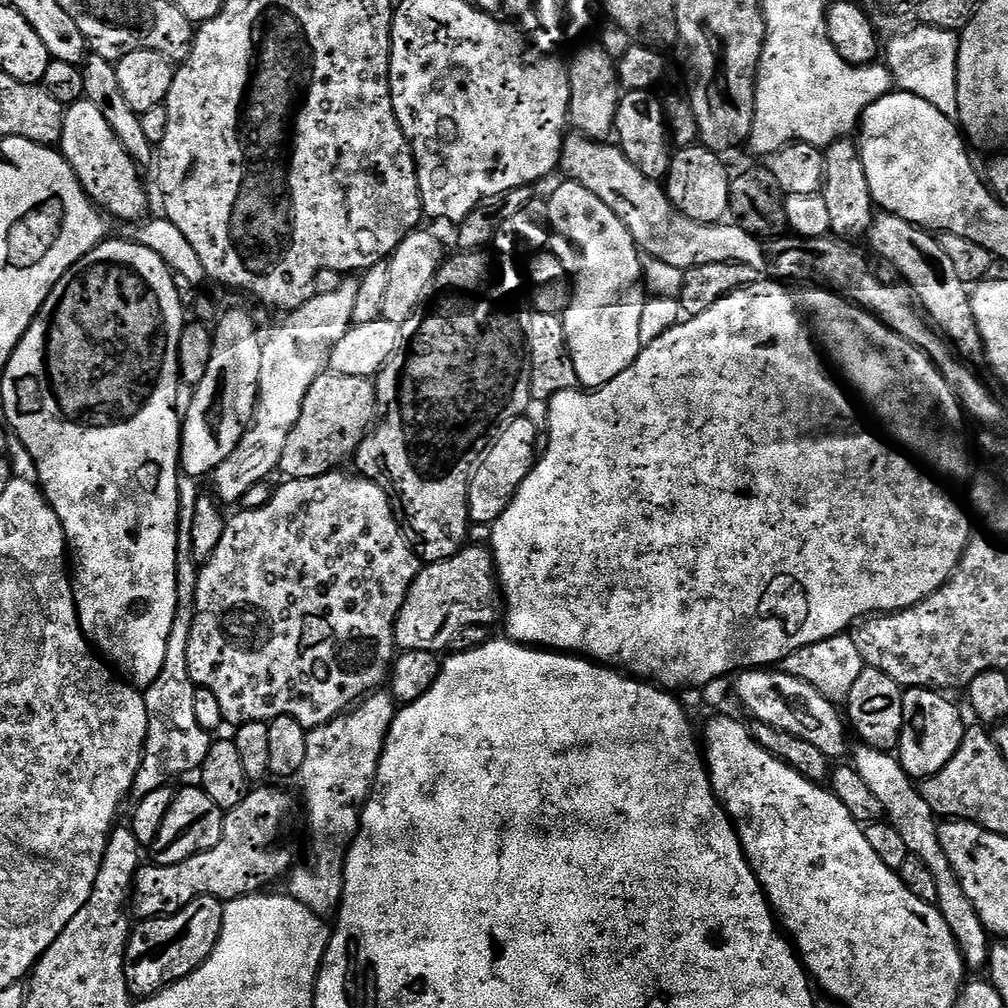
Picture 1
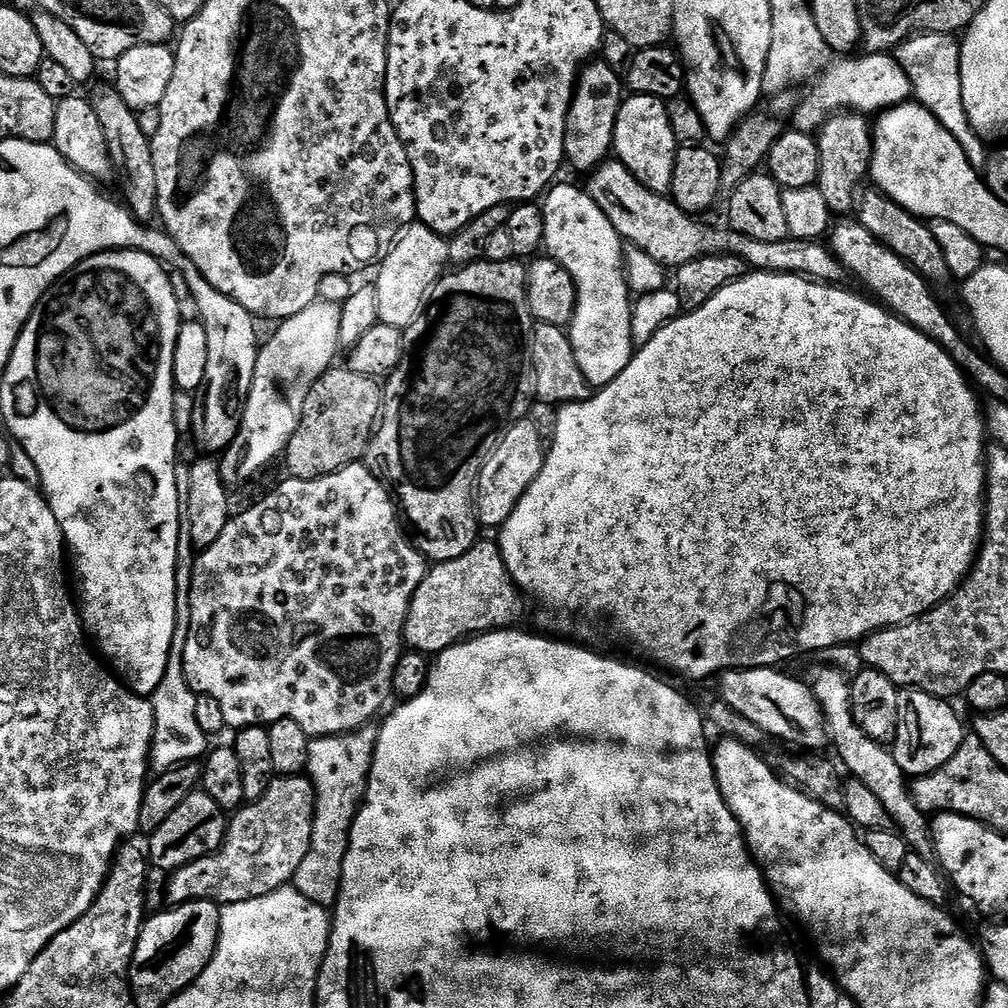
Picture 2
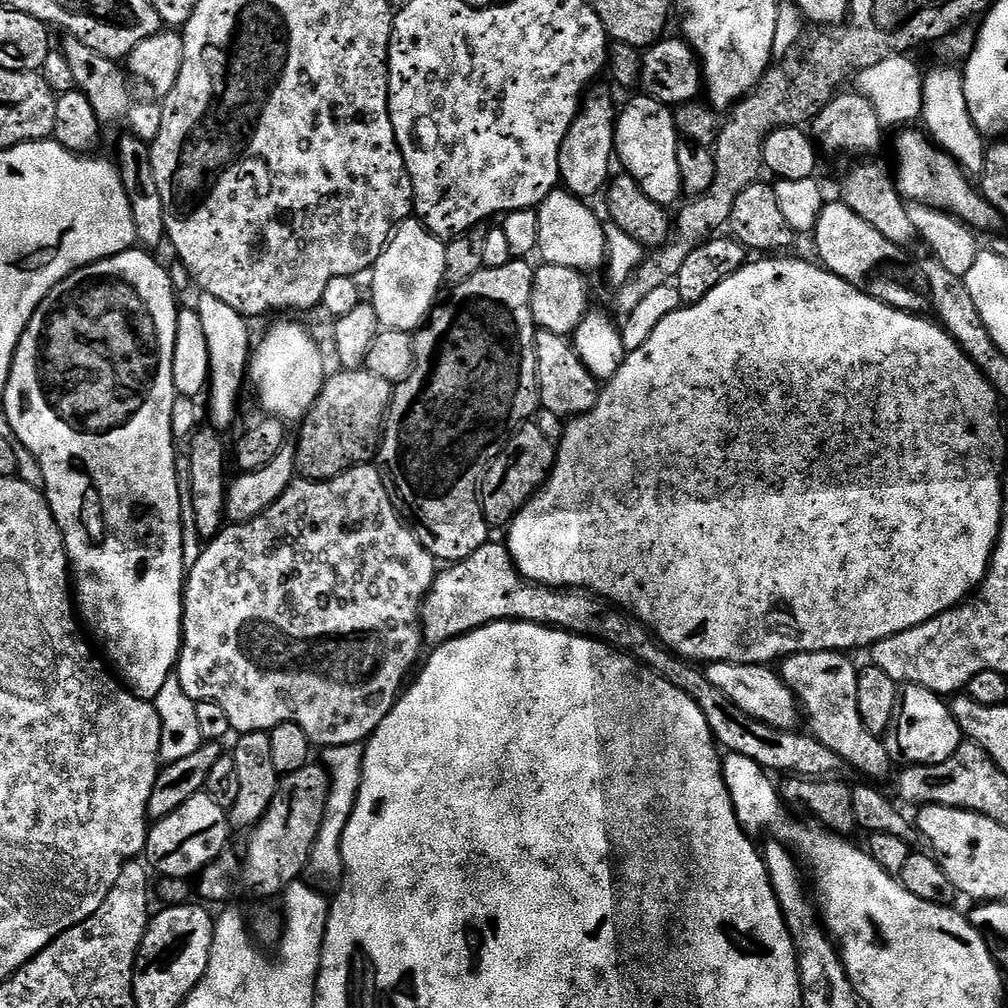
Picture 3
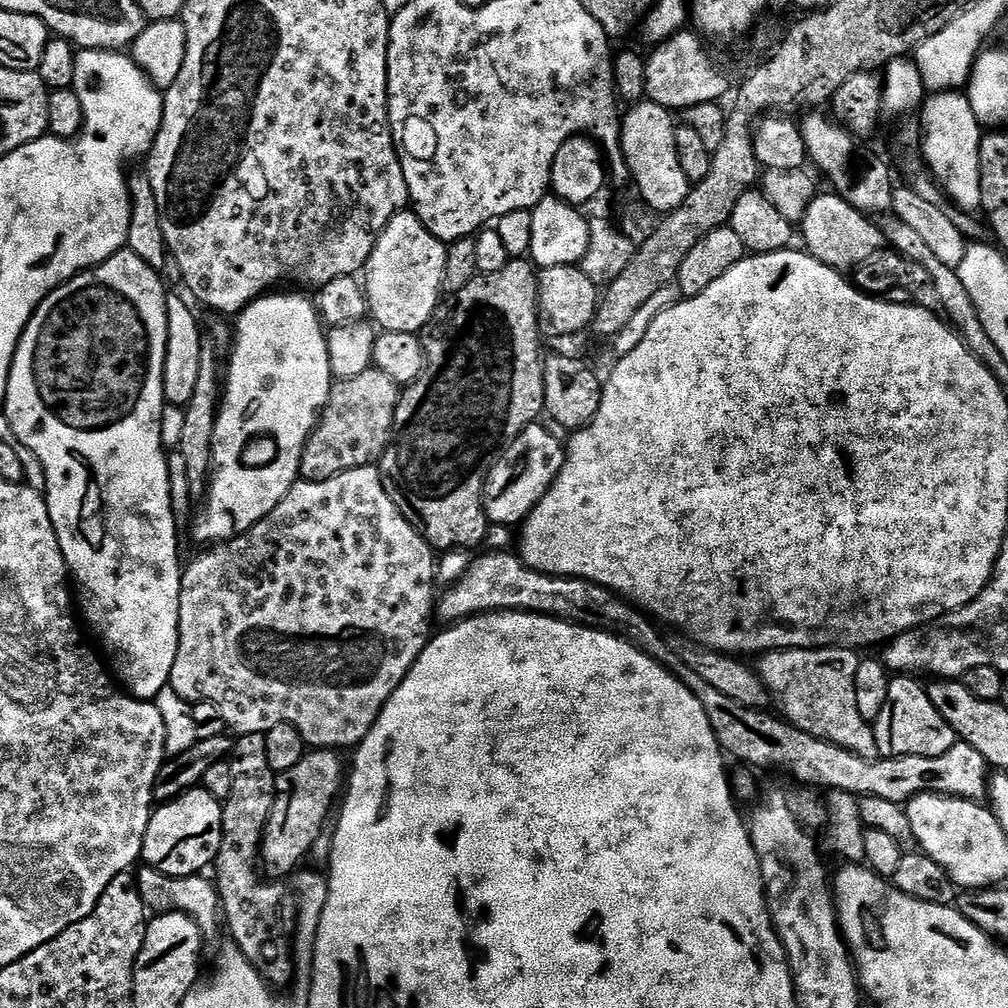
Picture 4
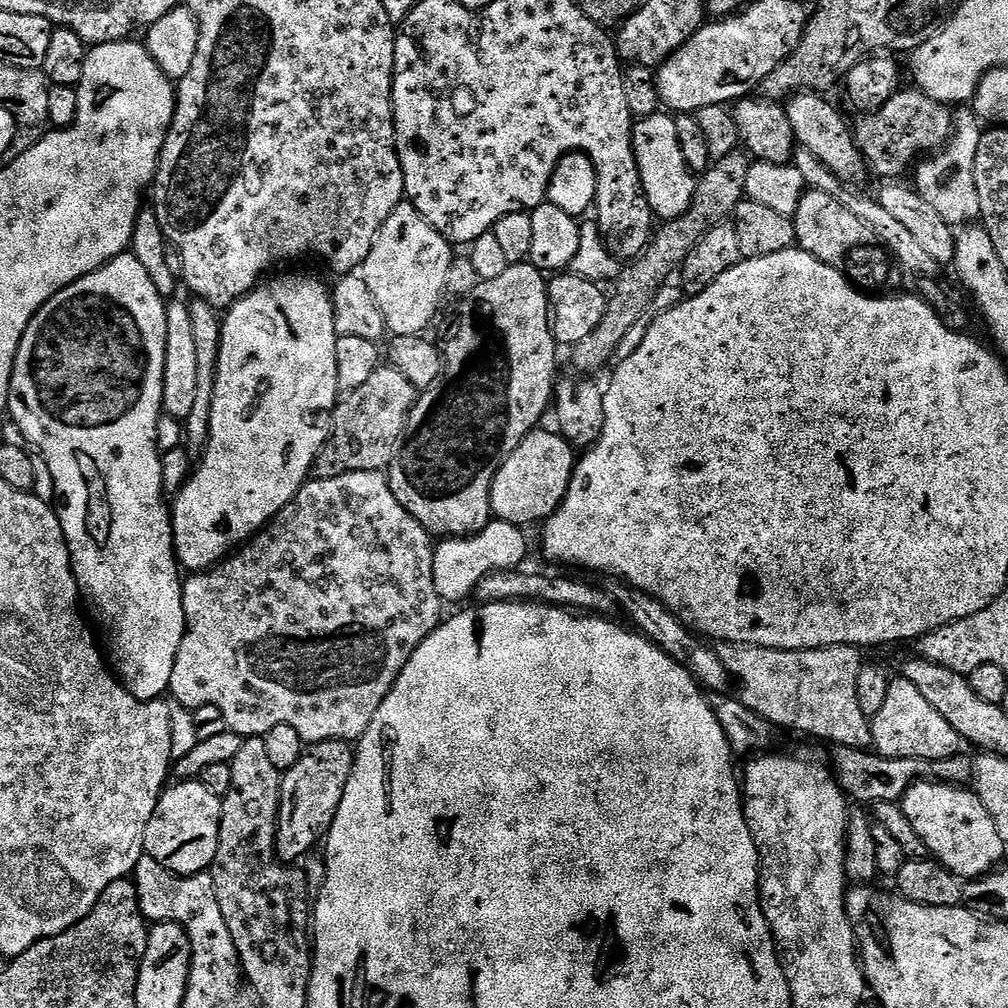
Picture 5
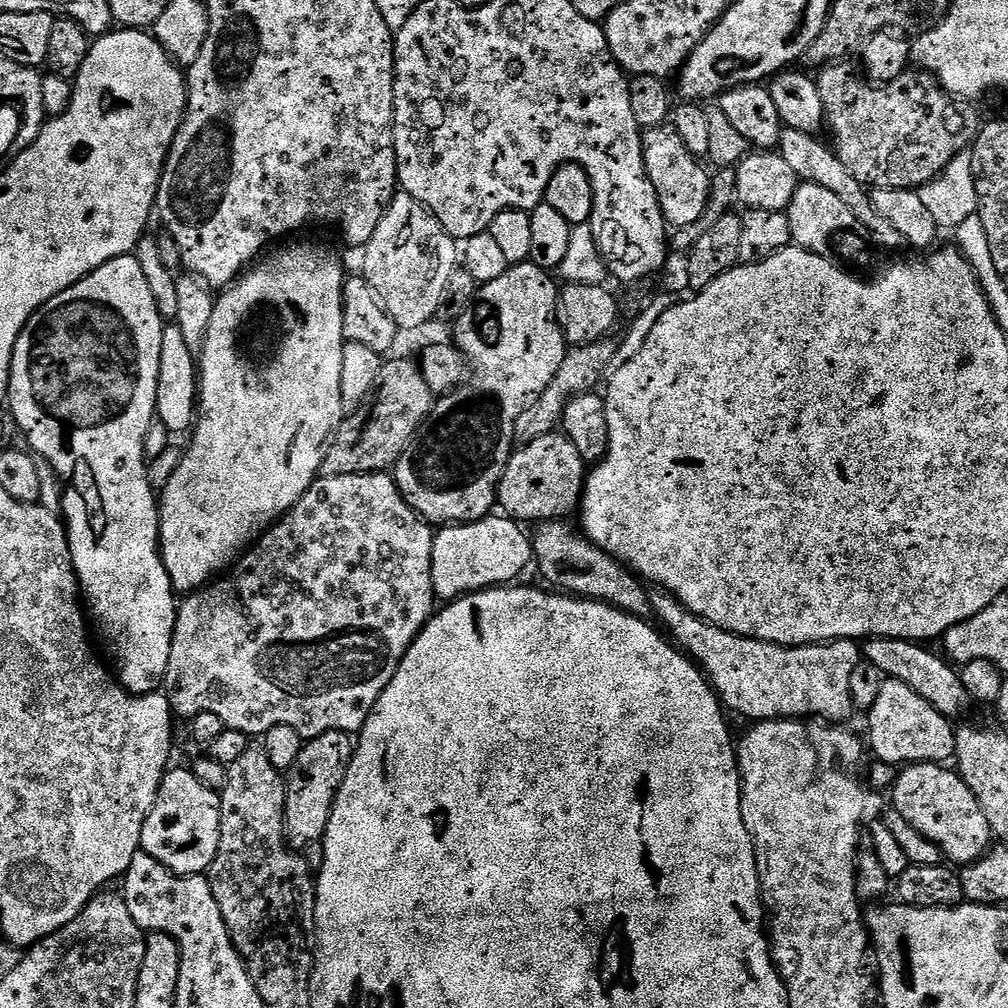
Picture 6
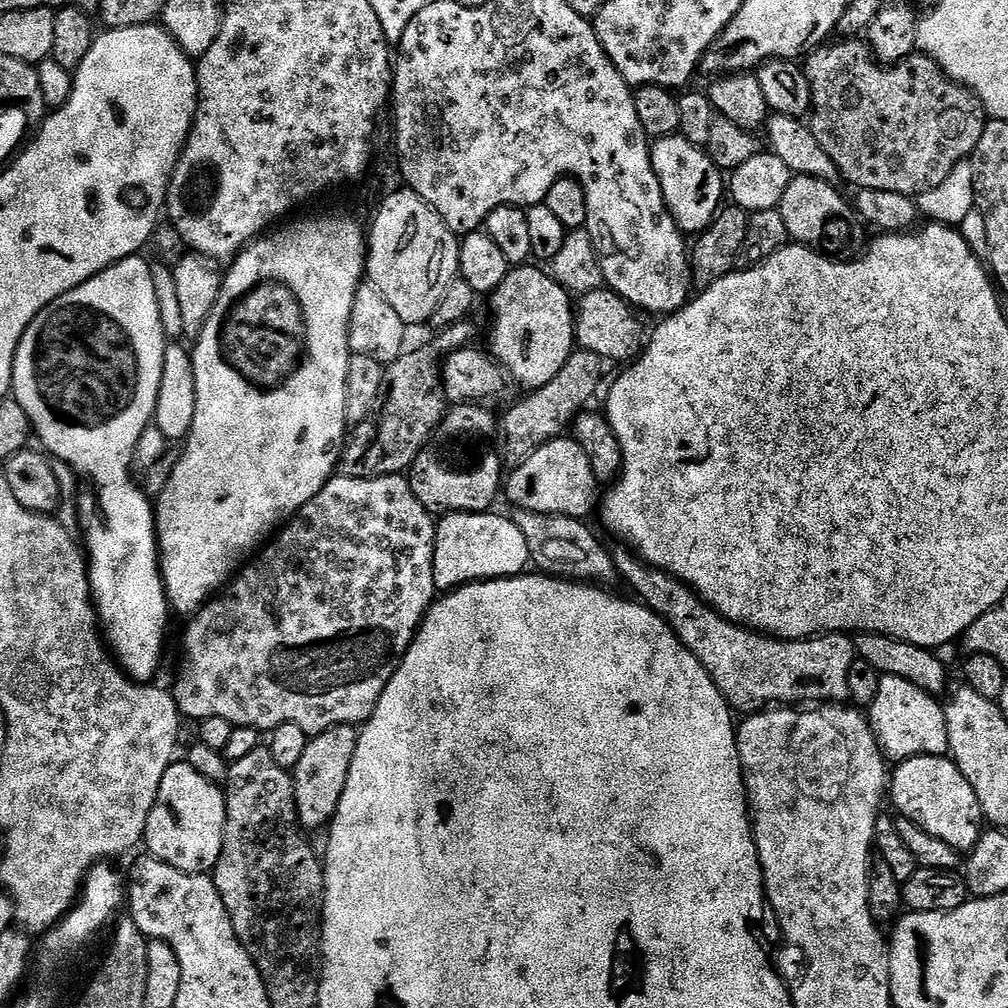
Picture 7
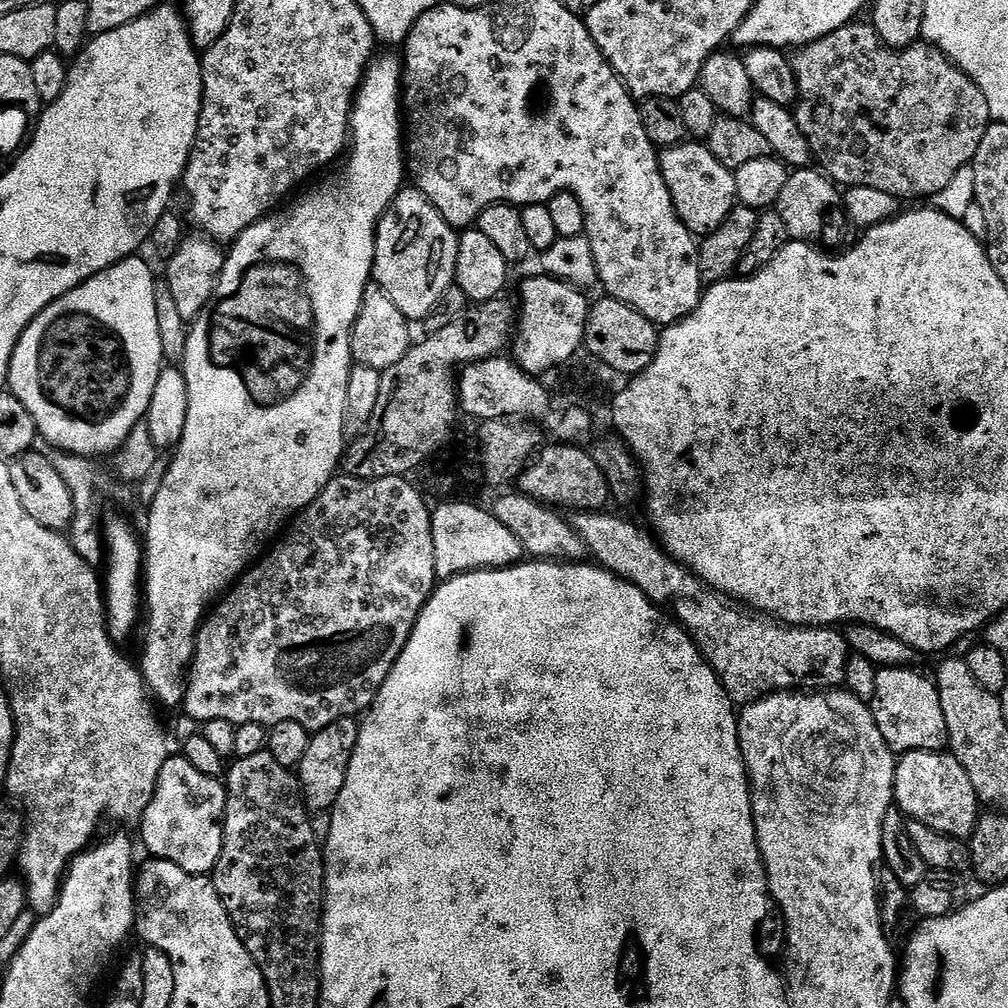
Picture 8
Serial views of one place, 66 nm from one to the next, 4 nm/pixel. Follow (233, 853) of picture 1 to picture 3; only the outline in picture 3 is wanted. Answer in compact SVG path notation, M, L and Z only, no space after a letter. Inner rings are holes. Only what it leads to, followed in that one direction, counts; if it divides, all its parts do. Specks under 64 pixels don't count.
M309 762L302 770L283 777L268 813L247 833L244 861L239 864L231 854L225 854L213 864L207 864L204 871L199 873L195 881L197 884L194 884L195 891L196 888L200 891L199 899L228 900L240 883L244 883L245 890L252 896L279 897L285 888L301 879L308 867L314 838L318 838L318 830L322 826L329 788L328 772L320 762Z

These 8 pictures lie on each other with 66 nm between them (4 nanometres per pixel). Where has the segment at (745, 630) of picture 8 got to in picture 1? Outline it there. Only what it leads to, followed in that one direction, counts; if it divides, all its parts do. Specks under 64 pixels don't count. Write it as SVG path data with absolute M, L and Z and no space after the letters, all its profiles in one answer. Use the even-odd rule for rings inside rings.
M860 742L851 749L850 764L855 768L858 778L866 782L870 794L878 798L884 811L883 819L894 830L898 830L904 841L908 855L922 858L922 862L934 874L934 882L938 886L936 908L946 918L946 926L950 926L950 934L954 934L954 942L964 959L965 969L988 967L988 950L990 947L990 933L982 926L982 918L978 918L978 910L974 910L974 902L966 898L966 890L958 882L958 874L954 874L954 866L950 866L950 858L946 858L946 850L942 850L940 837L940 824L938 817L926 806L922 798L917 781L906 774L899 759L891 752L883 752L871 748L866 743Z

